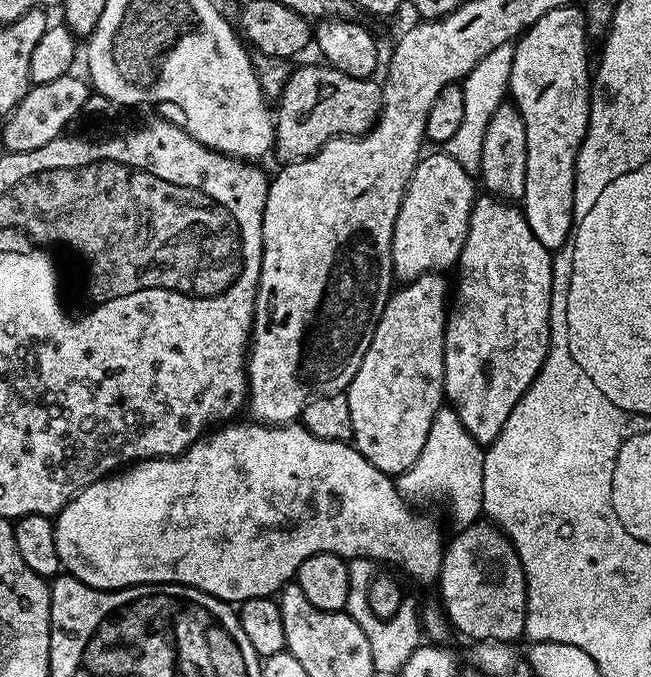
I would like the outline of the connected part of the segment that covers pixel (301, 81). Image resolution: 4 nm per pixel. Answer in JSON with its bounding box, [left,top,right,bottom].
[274,62,384,162]

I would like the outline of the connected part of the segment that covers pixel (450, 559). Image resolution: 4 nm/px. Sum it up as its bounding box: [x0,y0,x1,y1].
[438,522,528,642]

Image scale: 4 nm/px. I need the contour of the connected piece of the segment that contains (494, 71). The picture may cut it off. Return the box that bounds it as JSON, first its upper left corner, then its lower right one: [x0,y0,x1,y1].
[442,44,512,173]

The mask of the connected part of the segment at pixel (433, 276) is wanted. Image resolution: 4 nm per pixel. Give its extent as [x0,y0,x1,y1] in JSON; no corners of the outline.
[346,272,450,478]

